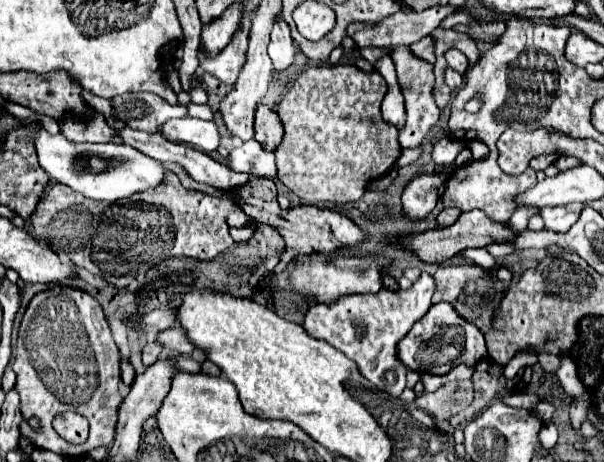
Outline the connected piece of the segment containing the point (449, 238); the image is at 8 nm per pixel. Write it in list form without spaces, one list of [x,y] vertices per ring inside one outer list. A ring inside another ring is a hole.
[[[467,211],[467,213],[461,213],[461,217],[451,227],[429,229],[423,233],[409,233],[409,235],[393,235],[393,237],[387,237],[387,243],[419,257],[425,263],[445,263],[453,255],[457,255],[459,251],[463,251],[467,247],[487,247],[489,243],[505,243],[513,235],[515,233],[507,225],[491,223],[491,219],[487,219],[487,215],[483,215],[483,211]]]

